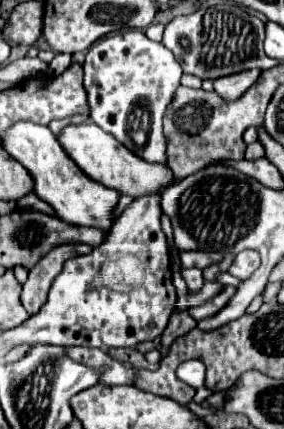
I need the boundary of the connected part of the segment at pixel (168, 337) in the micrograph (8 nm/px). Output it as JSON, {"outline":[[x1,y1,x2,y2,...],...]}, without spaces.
{"outline":[[174,312,174,314,170,316,170,322,168,322,166,330,164,330,160,336,161,345,168,348,168,346,174,342,174,338,190,332,194,326,196,326,196,322,194,322,194,318,192,318,188,312,178,312,178,314]]}

